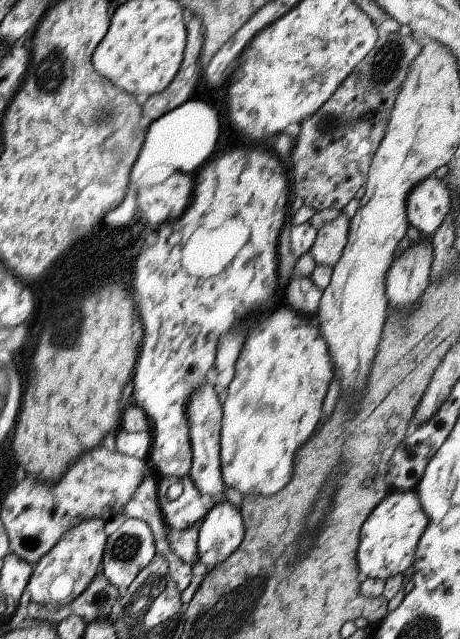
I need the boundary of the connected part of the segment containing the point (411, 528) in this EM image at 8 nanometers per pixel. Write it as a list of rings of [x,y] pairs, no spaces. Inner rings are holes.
[[[391,490],[369,514],[361,528],[361,542],[357,552],[360,577],[385,581],[389,577],[403,575],[414,563],[419,539],[428,524],[429,519],[415,490]]]

